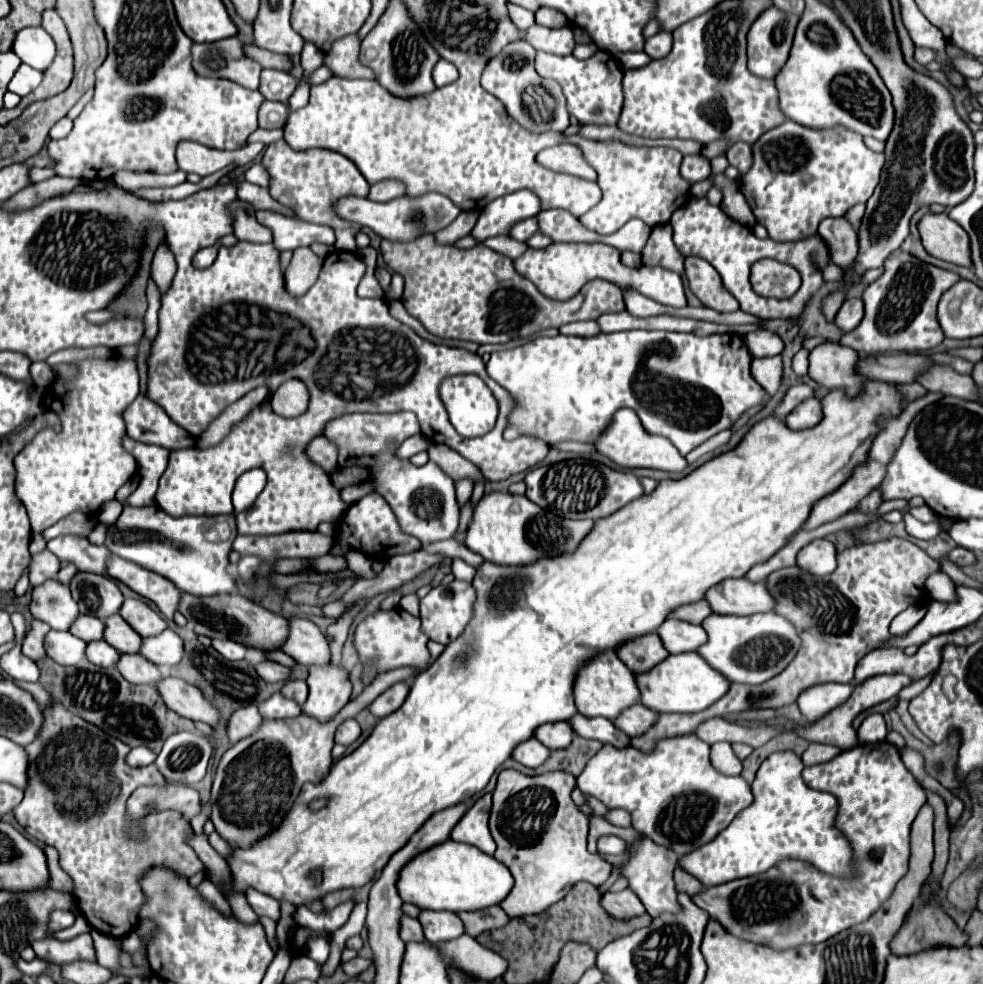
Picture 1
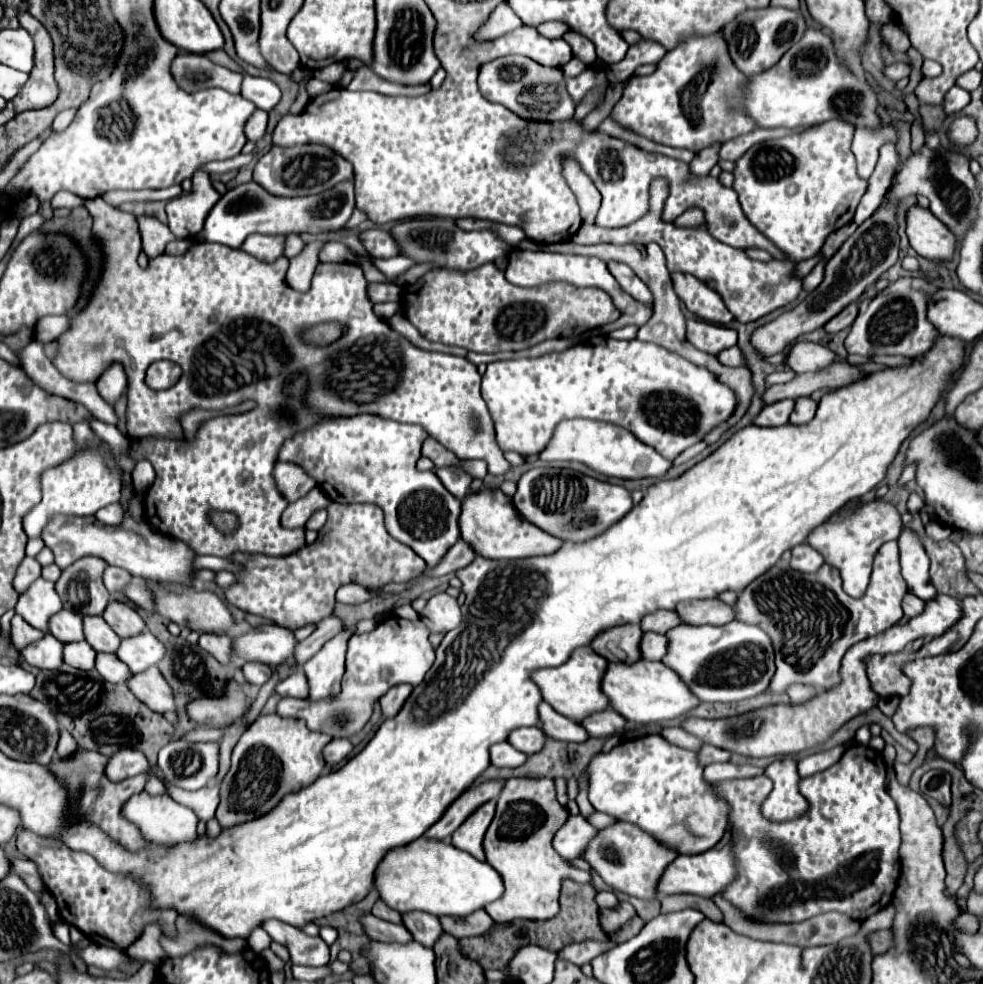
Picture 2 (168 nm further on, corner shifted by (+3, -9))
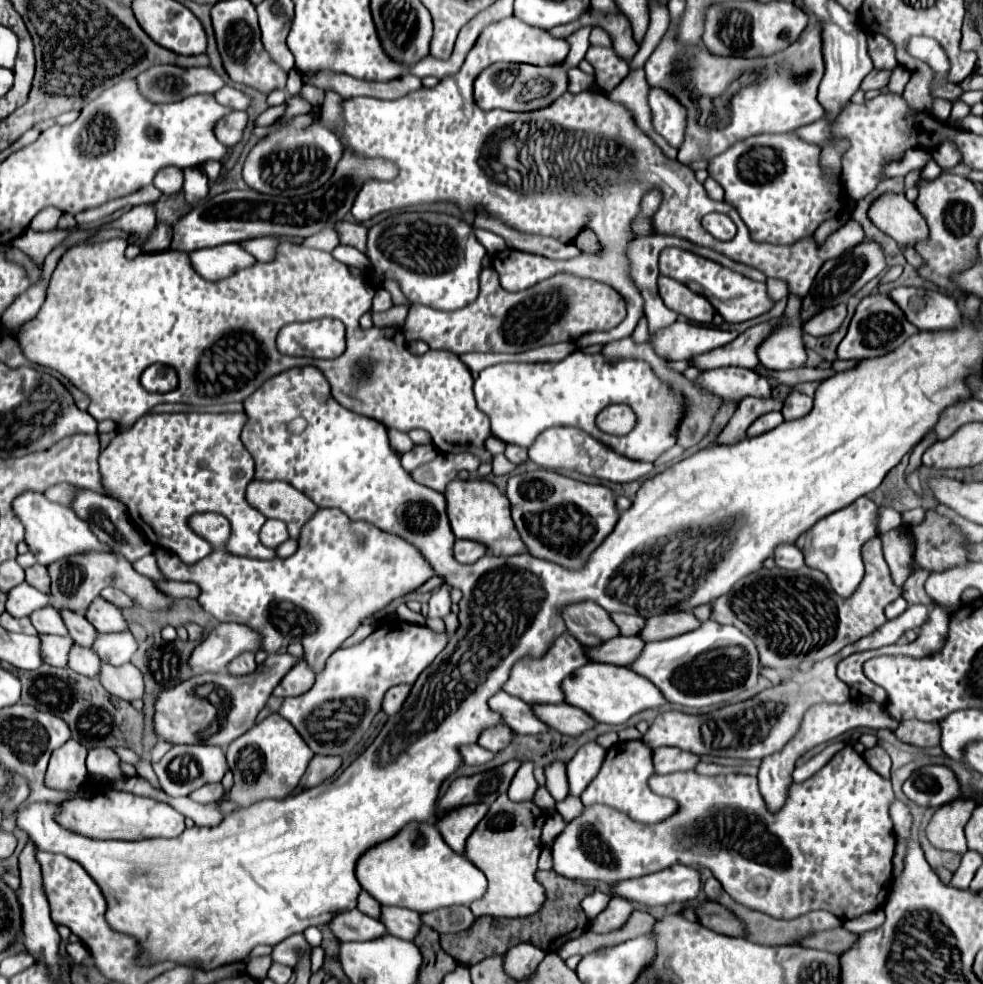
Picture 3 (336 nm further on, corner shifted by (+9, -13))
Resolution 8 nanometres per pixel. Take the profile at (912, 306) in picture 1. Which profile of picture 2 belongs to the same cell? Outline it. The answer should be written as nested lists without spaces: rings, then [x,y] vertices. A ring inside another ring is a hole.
[[[902,277],[890,283],[884,291],[874,297],[864,297],[860,301],[860,313],[850,327],[846,337],[846,351],[856,355],[908,355],[920,357],[928,353],[936,339],[936,327],[928,321],[928,303],[938,291],[934,283],[924,277]]]

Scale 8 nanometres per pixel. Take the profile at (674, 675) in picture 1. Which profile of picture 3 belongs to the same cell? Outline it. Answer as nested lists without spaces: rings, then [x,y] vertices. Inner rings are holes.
[[[604,663],[582,665],[582,669],[574,673],[574,677],[566,677],[566,681],[562,681],[562,691],[566,693],[568,705],[586,711],[598,723],[608,723],[608,725],[622,725],[632,715],[666,703],[666,699],[656,689],[656,685],[652,685],[646,677],[638,677],[626,667],[604,665]]]

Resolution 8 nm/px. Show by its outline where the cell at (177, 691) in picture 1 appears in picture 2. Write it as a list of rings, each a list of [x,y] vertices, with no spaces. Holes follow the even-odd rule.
[[[150,667],[150,669],[146,669],[138,675],[132,675],[128,679],[128,687],[152,711],[156,711],[156,713],[166,713],[166,711],[176,713],[172,687],[168,685],[168,681],[164,681],[158,667]]]

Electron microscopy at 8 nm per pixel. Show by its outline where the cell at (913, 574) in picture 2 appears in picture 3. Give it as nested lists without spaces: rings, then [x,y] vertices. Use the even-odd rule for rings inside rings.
[[[906,527],[892,529],[882,535],[884,559],[892,571],[892,579],[896,585],[904,585],[912,567],[912,539],[906,533]]]

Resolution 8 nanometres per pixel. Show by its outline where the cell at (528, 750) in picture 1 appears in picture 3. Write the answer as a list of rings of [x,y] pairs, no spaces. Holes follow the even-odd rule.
[[[476,743],[462,747],[462,761],[464,761],[466,765],[482,765],[482,763],[490,761],[492,757],[494,757],[492,751],[486,751],[486,749],[482,749],[480,745],[476,745]]]

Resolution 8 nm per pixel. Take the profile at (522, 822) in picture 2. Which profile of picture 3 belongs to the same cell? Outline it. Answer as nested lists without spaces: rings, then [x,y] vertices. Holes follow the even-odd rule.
[[[500,795],[490,805],[486,817],[478,823],[478,829],[470,833],[464,855],[476,863],[488,879],[486,893],[470,905],[476,917],[528,917],[542,907],[544,889],[534,879],[534,873],[540,855],[540,831],[544,821],[546,815],[532,801],[514,803],[508,795]]]

